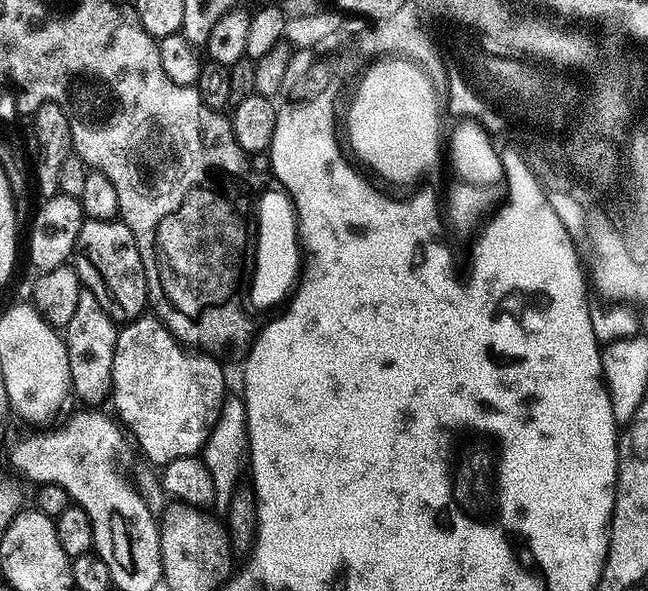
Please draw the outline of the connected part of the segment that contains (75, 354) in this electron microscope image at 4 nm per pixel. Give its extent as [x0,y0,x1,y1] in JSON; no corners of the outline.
[62,290,118,406]

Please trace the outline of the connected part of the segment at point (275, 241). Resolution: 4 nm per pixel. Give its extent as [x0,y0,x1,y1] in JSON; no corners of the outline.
[249,188,302,310]

